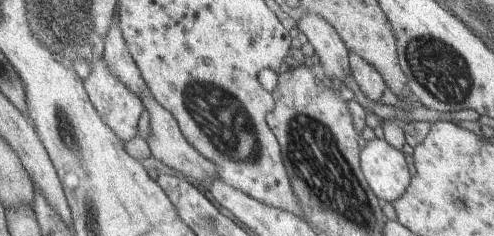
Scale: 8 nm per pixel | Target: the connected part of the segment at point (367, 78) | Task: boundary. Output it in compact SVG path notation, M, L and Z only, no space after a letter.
M349 51L349 65L353 78L363 95L371 102L382 105L386 84L384 78L380 77L380 73L360 55L356 55L354 51Z

